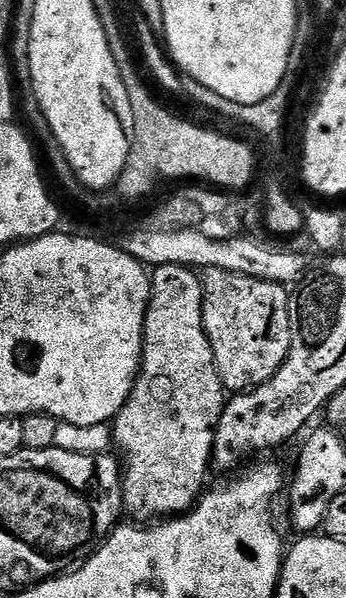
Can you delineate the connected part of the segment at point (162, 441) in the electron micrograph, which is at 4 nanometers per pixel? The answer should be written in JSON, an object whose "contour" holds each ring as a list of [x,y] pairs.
{"contour":[[[160,265],[150,273],[150,302],[144,319],[144,335],[142,336],[142,366],[138,369],[138,377],[134,381],[132,391],[124,403],[124,407],[114,416],[112,422],[112,441],[120,454],[122,467],[122,507],[127,518],[138,523],[154,523],[159,519],[169,519],[190,512],[207,488],[206,472],[211,472],[214,456],[214,433],[218,430],[222,409],[226,406],[228,391],[222,386],[220,375],[216,371],[216,359],[212,355],[212,343],[208,343],[208,335],[204,331],[202,315],[202,279],[188,265]]]}

